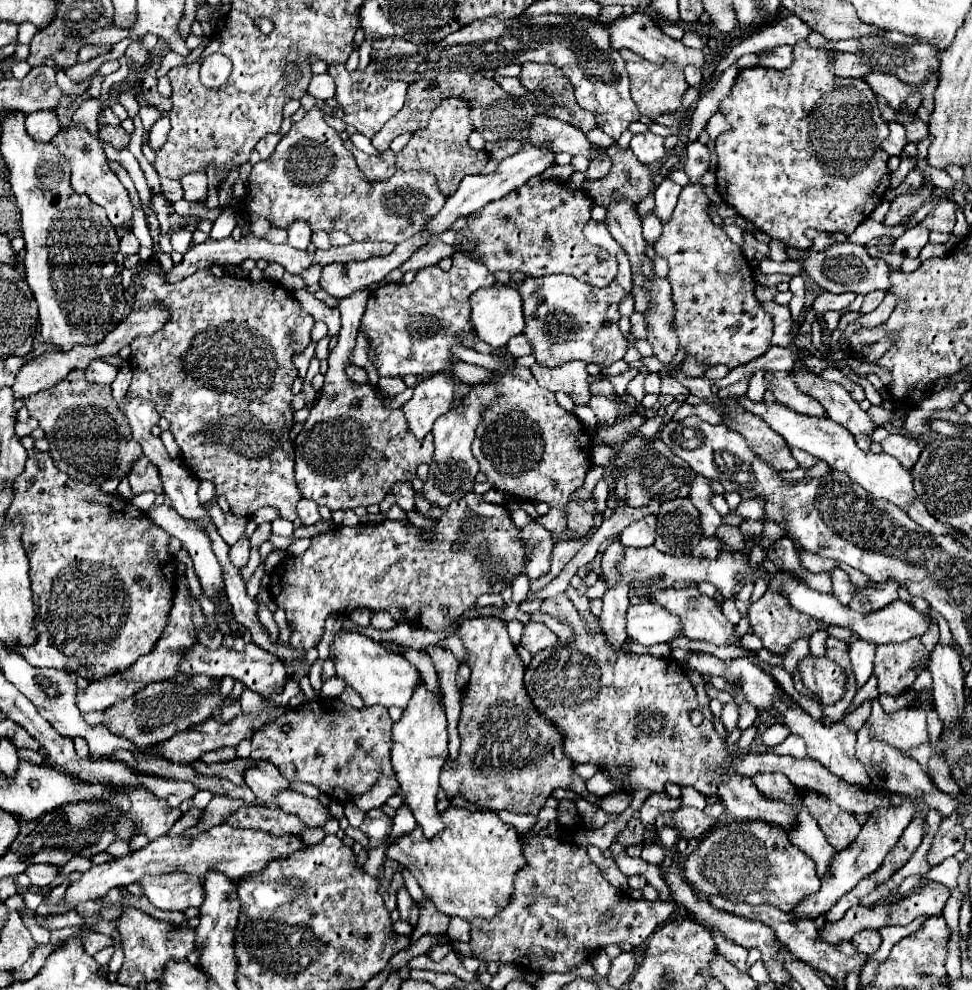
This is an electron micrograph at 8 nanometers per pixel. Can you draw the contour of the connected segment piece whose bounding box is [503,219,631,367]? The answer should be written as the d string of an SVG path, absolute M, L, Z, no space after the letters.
M589 221L583 227L587 241L597 243L599 247L613 253L619 261L619 275L611 285L603 289L589 287L581 281L571 279L571 275L545 275L545 277L525 277L525 281L510 281L505 286L519 291L523 299L525 313L525 331L523 335L529 339L533 347L533 355L537 363L555 367L567 361L587 361L597 363L601 367L611 367L615 361L623 359L627 353L627 339L617 327L619 321L619 301L631 291L631 265L627 261L627 253L617 245L617 241L609 235L609 229L601 221Z

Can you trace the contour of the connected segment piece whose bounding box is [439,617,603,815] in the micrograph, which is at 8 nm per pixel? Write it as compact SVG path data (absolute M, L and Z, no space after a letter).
M497 617L469 619L457 635L467 651L463 663L471 669L471 679L461 703L459 757L443 765L439 779L447 799L463 797L467 803L489 811L507 809L517 813L517 807L527 807L527 815L537 815L549 793L557 788L569 789L599 807L603 797L587 791L585 779L575 775L573 761L563 755L563 733L531 705L523 685L525 665L503 621Z

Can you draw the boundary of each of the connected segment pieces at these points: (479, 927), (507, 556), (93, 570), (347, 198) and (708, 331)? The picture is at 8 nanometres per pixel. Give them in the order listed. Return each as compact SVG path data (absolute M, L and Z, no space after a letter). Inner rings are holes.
M545 829L535 833L531 841L523 843L525 867L515 875L515 889L507 909L501 909L491 921L475 919L471 921L471 949L473 955L481 961L495 963L515 963L521 969L529 967L535 973L565 973L575 969L581 961L589 959L591 953L603 949L611 943L631 943L633 947L641 947L649 935L669 921L669 913L673 913L671 903L663 901L635 901L615 889L609 881L603 879L599 867L589 859L587 847L565 843L547 835ZM613 909L613 919L609 923L601 923L601 913Z
M473 491L467 493L465 497L461 497L459 501L451 503L451 505L445 509L445 513L443 513L443 515L437 519L437 523L429 529L429 531L433 533L433 539L423 539L423 533L425 533L425 531L427 531L427 529L417 529L417 527L411 525L409 521L389 521L389 519L381 521L379 525L333 527L331 531L313 537L313 539L311 539L311 547L309 547L303 555L286 557L280 566L279 581L275 581L275 583L271 585L271 595L273 595L275 603L277 603L277 607L285 609L285 613L287 613L287 621L291 623L291 645L293 645L295 649L299 649L299 651L305 651L305 649L315 647L317 641L319 641L319 637L321 637L321 633L323 633L323 623L325 623L325 619L327 619L331 613L341 613L341 615L345 615L345 613L349 613L349 611L353 611L353 609L357 609L357 607L365 607L365 609L369 609L369 611L389 611L391 617L393 617L393 621L395 621L395 625L399 625L399 623L415 623L417 627L427 627L429 631L443 631L443 633L447 633L447 631L455 625L457 619L461 619L469 609L475 609L475 601L477 601L479 595L483 595L483 593L501 593L505 587L511 587L511 583L513 583L513 579L515 579L517 575L525 573L527 549L525 549L525 541L523 541L521 535L519 535L521 529L513 523L509 511L507 511L503 505L487 503L487 501L481 499L481 495L477 495L477 493L473 493ZM455 541L461 543L461 549L457 549L457 551L451 549Z
M41 451L27 459L25 471L15 479L15 499L11 503L11 513L13 511L21 515L21 521L25 525L23 547L31 561L29 577L31 577L31 591L33 591L35 607L37 607L37 613L35 613L37 639L35 639L35 645L23 647L21 655L35 667L53 667L53 669L61 669L61 671L73 671L87 679L101 679L105 675L131 667L141 655L151 653L151 649L155 647L157 639L161 637L161 633L169 621L169 611L173 607L173 593L175 593L175 581L177 581L175 579L175 567L177 567L175 559L167 553L169 535L161 527L157 527L143 511L135 509L131 505L131 501L127 501L119 495L107 495L101 491L99 485L83 485L79 481L73 481L71 477L67 477L65 473L61 473L55 467L49 453L41 453Z
M313 107L311 111L307 111L307 115L305 115L299 123L293 123L291 131L279 141L277 149L273 151L273 155L271 155L267 161L259 161L257 165L253 165L251 175L249 175L249 193L247 193L247 197L243 199L241 209L245 211L245 215L257 213L257 215L265 217L271 225L283 227L283 229L289 227L295 219L305 219L305 221L311 225L313 233L317 233L317 231L327 231L327 233L331 233L331 231L345 231L347 235L351 235L353 241L389 241L389 243L401 243L401 241L409 239L411 235L419 233L419 229L423 229L423 225L427 225L427 221L431 221L431 217L435 217L435 213L439 213L439 209L443 207L443 201L447 201L447 197L445 197L445 195L441 193L441 189L437 187L437 181L435 181L429 173L423 173L423 171L395 171L395 175L393 175L391 179L383 181L383 183L373 183L373 181L369 181L369 179L363 175L363 171L357 167L353 153L345 149L343 139L339 137L339 133L323 121L323 111L321 111L319 107Z
M689 183L683 187L677 207L671 215L671 221L663 225L663 233L659 241L655 241L653 249L657 255L669 261L669 283L673 287L673 321L679 337L679 347L687 351L687 355L699 357L705 365L729 365L731 369L745 365L757 357L761 357L769 345L773 335L773 321L767 311L763 311L761 303L755 297L755 277L753 267L745 259L739 245L735 245L721 227L717 227L711 217L703 211L707 209L709 199L703 193L703 185Z

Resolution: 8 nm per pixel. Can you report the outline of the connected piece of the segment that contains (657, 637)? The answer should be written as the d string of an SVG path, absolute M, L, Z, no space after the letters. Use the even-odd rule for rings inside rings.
M655 603L631 605L627 611L627 633L629 639L641 645L667 643L681 635L681 621Z

